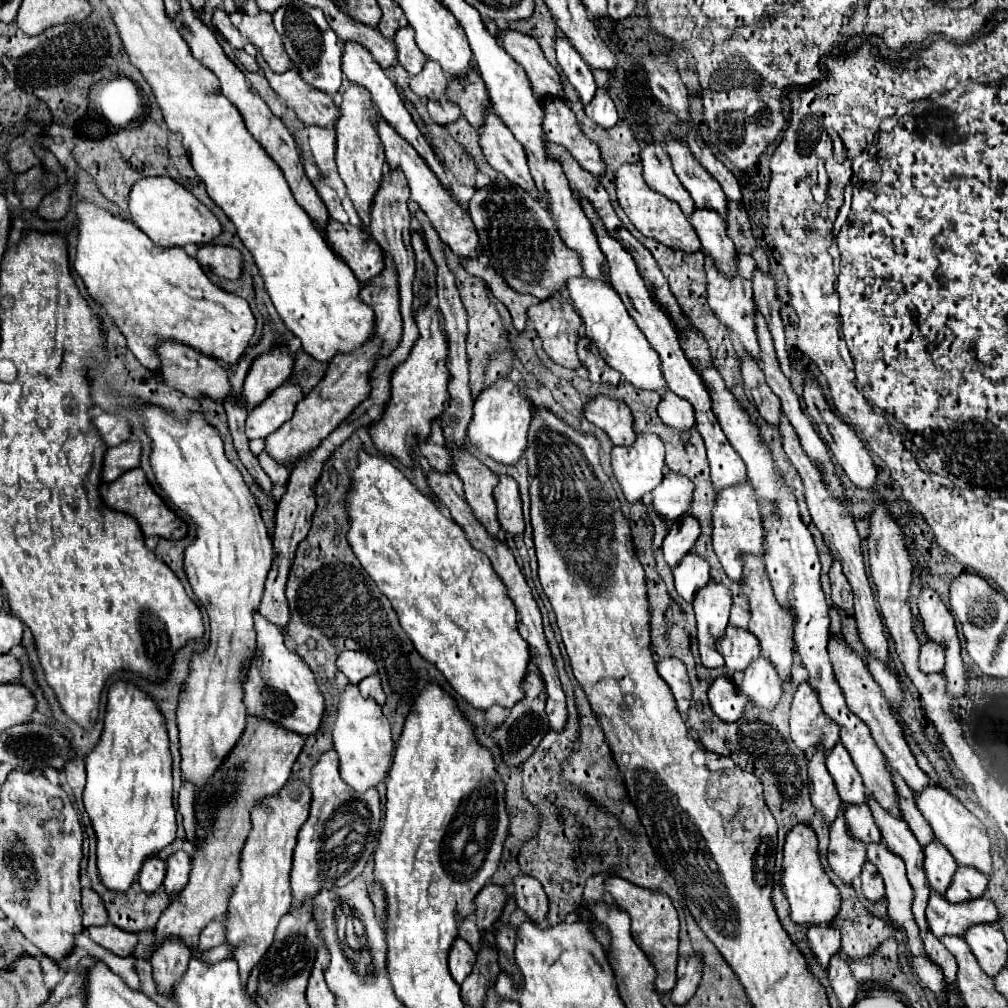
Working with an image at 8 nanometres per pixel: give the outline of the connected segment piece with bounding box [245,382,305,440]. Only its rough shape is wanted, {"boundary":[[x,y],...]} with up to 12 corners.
{"boundary":[[283,384],[257,404],[245,422],[249,440],[267,438],[303,400],[297,384]]}

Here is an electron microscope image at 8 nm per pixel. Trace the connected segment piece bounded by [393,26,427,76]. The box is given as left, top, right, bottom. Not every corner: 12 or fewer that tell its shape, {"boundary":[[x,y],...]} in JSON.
{"boundary":[[411,26],[399,28],[395,44],[399,64],[419,74],[427,62],[417,48]]}

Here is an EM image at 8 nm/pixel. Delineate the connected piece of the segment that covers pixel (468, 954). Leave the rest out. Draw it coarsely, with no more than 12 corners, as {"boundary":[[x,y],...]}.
{"boundary":[[463,938],[451,944],[449,970],[457,984],[471,974],[477,954]]}

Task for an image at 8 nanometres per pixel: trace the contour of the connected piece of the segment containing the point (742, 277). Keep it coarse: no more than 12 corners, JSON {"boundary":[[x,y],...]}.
{"boundary":[[705,252],[709,306],[757,356],[755,260],[737,254],[723,276]]}

